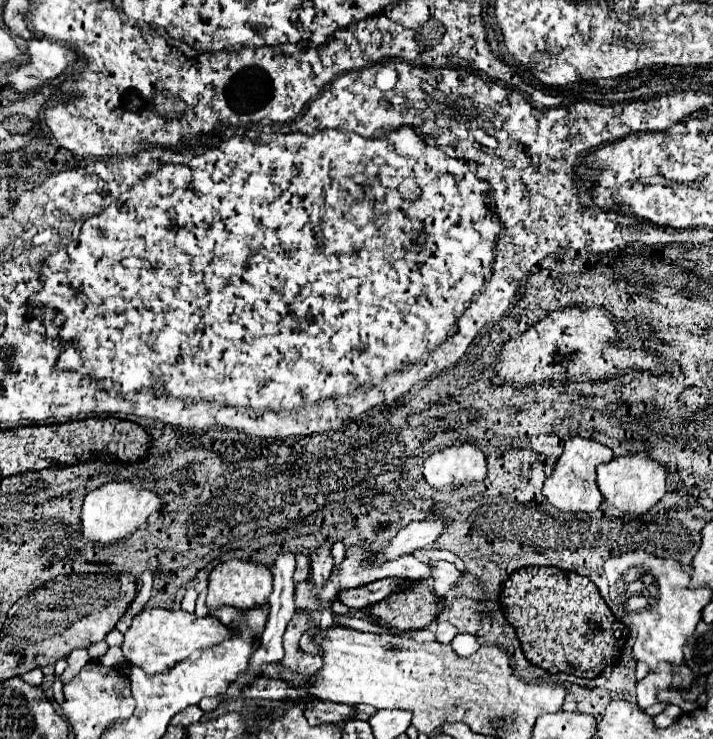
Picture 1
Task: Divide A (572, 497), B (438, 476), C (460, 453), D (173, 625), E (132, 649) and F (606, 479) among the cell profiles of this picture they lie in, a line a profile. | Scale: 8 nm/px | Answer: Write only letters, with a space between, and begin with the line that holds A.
A
B C
D E
F

